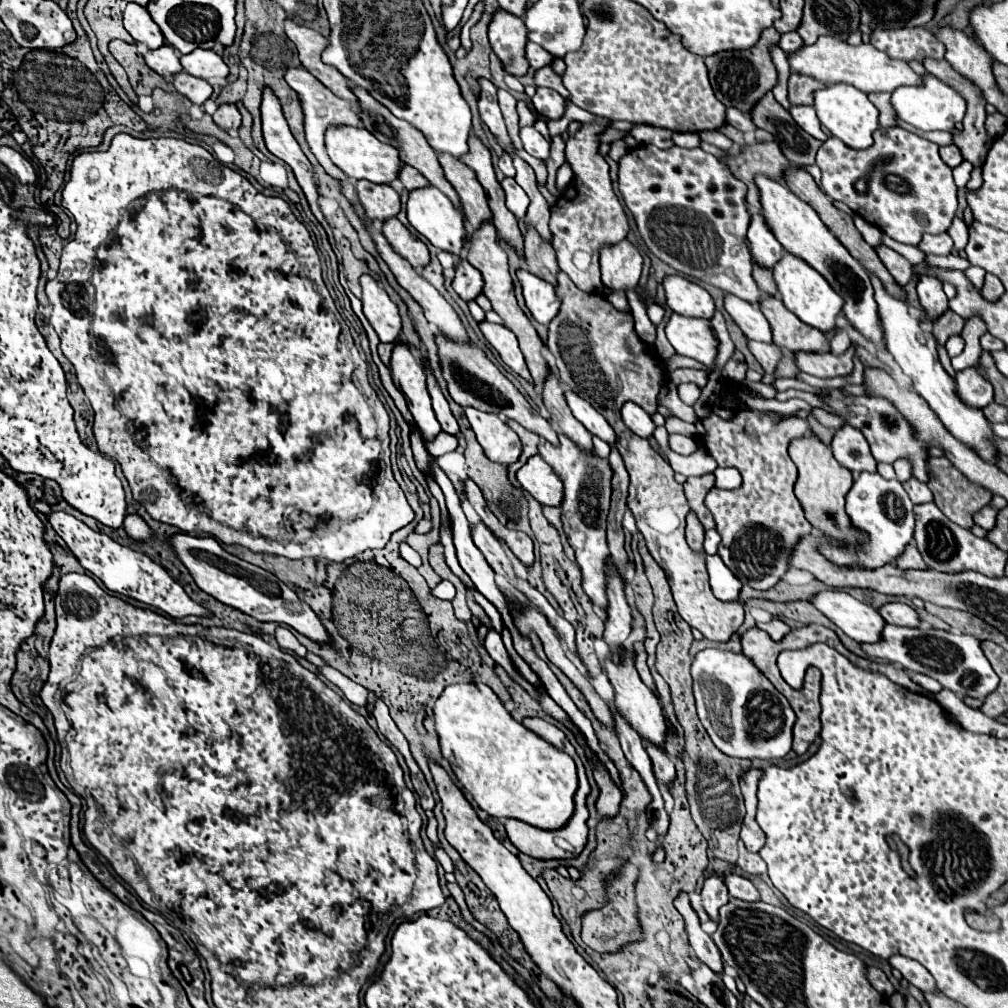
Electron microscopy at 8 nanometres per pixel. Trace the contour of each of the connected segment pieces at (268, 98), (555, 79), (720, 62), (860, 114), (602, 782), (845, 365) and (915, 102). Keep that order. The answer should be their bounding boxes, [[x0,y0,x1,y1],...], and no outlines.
[[262,91,336,249],[534,67,568,99],[704,27,780,115],[814,83,878,149],[594,757,622,819],[794,347,854,379],[892,75,966,131]]

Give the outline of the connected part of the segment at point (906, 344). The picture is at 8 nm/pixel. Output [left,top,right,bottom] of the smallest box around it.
[868,273,996,463]

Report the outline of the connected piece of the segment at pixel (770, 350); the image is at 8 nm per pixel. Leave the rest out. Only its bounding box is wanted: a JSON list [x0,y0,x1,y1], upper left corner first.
[748,341,782,379]

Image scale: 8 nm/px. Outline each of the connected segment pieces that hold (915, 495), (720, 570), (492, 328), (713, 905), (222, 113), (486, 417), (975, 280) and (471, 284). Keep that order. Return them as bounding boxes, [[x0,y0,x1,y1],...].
[[904,479,932,505],[706,555,742,601],[480,323,532,381],[700,875,730,921],[212,105,240,129],[464,407,522,465],[964,265,986,289],[452,261,482,303]]

